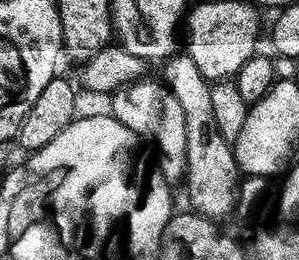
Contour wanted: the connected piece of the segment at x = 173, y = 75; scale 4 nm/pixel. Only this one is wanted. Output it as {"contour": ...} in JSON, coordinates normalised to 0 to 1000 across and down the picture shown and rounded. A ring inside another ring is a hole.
{"contour":[[[605,196],[579,212],[548,238],[552,296],[545,323],[565,354],[585,365],[599,388],[599,415],[612,427],[612,473],[625,488],[625,619],[632,627],[629,692],[645,692],[645,758],[659,769],[659,788],[676,804],[682,831],[699,842],[753,842],[793,804],[793,773],[809,769],[806,700],[813,669],[806,638],[793,631],[793,596],[783,562],[759,535],[746,535],[746,515],[732,508],[729,481],[719,477],[719,438],[706,415],[702,315],[689,312],[679,288],[666,288],[666,258],[639,242],[629,204]]]}

